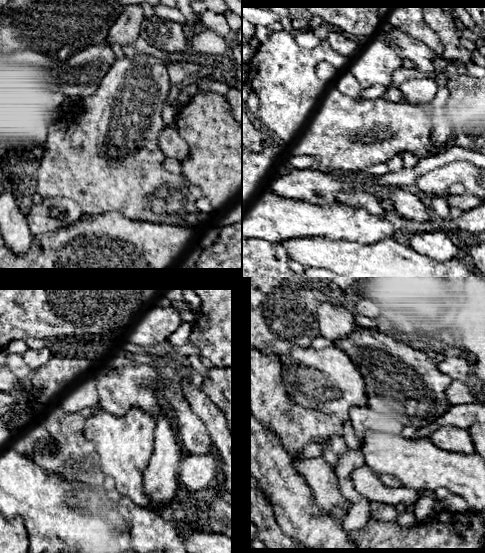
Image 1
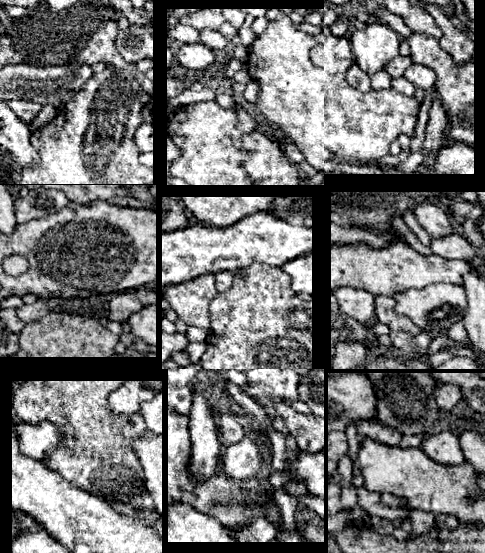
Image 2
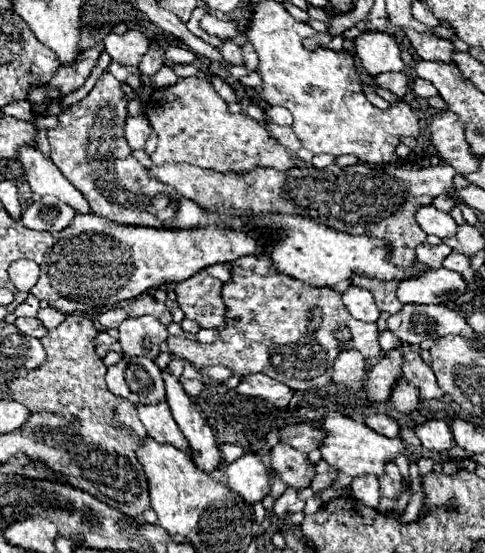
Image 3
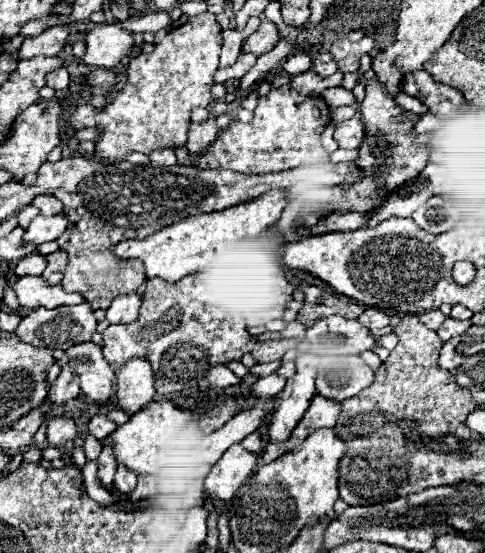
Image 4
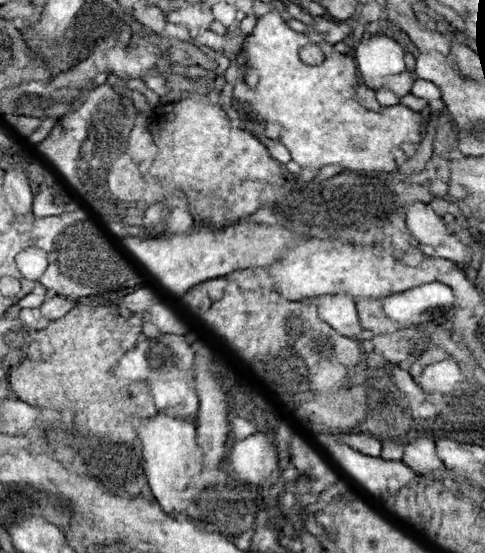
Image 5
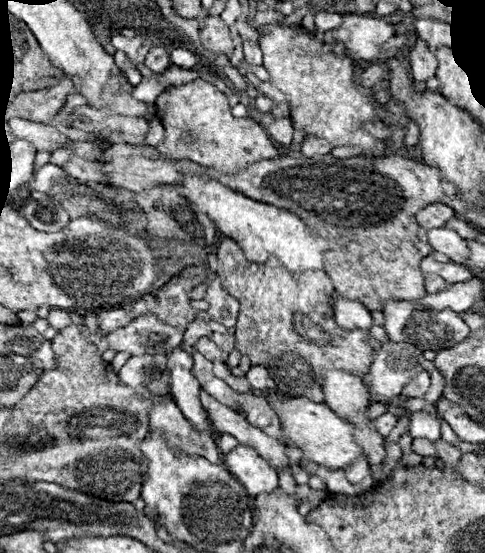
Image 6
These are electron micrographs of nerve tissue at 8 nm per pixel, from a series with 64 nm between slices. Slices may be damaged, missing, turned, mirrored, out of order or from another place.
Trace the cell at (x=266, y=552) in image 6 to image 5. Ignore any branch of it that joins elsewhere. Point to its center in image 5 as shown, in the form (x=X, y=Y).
(x=265, y=541)

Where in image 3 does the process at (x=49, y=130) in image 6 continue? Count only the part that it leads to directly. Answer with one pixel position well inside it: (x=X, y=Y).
(x=12, y=132)

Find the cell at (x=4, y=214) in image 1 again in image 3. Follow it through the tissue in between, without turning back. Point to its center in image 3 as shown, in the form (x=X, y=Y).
(x=6, y=193)

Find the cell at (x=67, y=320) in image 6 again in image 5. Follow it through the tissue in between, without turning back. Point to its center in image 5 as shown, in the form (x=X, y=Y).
(x=53, y=309)

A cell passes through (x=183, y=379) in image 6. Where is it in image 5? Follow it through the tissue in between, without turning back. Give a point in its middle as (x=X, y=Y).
(x=212, y=430)

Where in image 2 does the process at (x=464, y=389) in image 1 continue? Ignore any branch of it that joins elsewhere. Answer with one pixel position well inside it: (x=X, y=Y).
(x=449, y=396)

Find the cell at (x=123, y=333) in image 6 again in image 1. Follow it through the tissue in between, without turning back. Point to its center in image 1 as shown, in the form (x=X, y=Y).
(x=150, y=326)

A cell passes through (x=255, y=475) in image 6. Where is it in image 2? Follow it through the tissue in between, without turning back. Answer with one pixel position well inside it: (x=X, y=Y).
(x=242, y=461)

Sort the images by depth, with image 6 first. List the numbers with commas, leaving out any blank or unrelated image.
6, 4, 3, 5, 2, 1

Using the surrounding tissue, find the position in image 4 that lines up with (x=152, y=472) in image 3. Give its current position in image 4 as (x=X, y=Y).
(x=337, y=459)

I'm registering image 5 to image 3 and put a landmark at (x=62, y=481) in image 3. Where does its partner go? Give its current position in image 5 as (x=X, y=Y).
(x=65, y=482)

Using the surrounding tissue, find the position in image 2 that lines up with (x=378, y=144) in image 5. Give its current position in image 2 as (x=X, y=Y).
(x=372, y=128)

